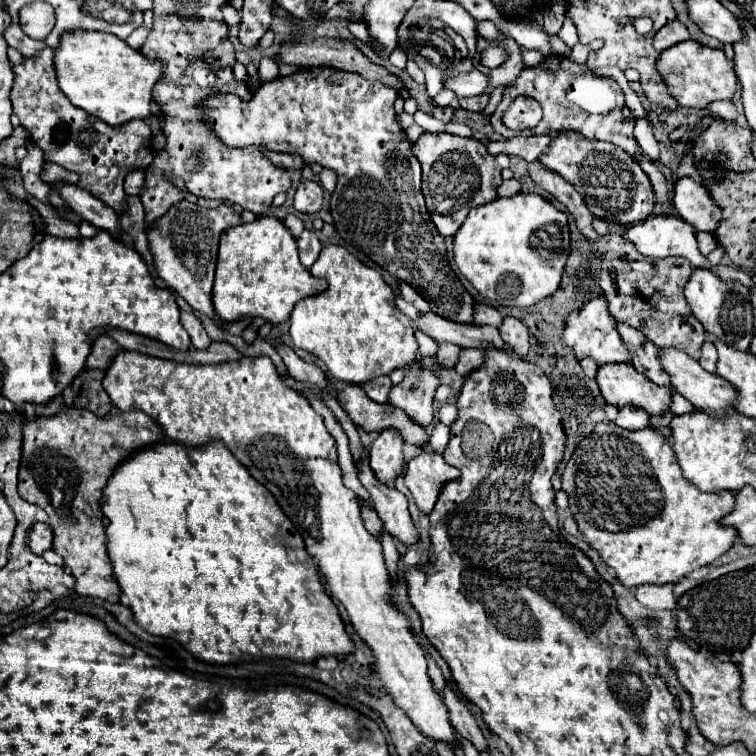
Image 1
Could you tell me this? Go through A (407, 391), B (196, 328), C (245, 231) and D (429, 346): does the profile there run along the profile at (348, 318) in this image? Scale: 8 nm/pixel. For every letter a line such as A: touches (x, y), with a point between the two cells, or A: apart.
A: touches (412, 362)
B: apart
C: touches (311, 294)
D: touches (416, 341)

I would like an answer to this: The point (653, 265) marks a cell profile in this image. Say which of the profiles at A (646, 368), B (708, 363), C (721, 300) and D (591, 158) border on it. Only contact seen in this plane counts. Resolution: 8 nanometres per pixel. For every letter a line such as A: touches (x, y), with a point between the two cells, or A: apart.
A: touches (640, 332)
B: touches (701, 348)
C: touches (690, 307)
D: touches (570, 184)

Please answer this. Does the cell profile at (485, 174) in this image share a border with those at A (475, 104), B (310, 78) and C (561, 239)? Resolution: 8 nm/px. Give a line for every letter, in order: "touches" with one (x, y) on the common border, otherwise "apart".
A: apart
B: touches (423, 194)
C: touches (472, 209)

